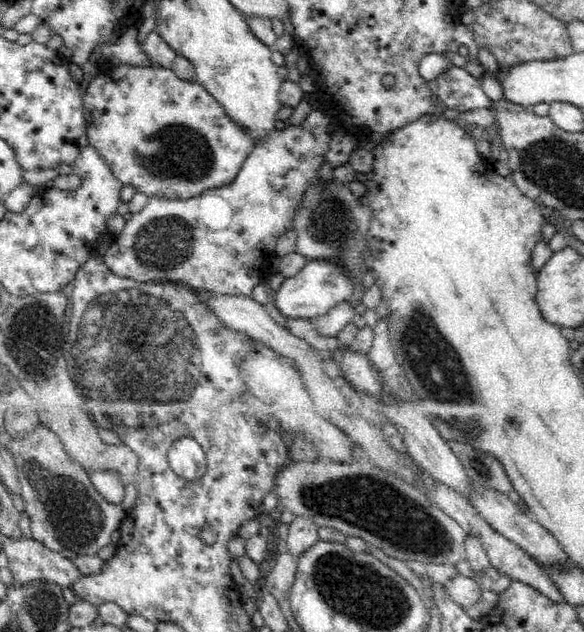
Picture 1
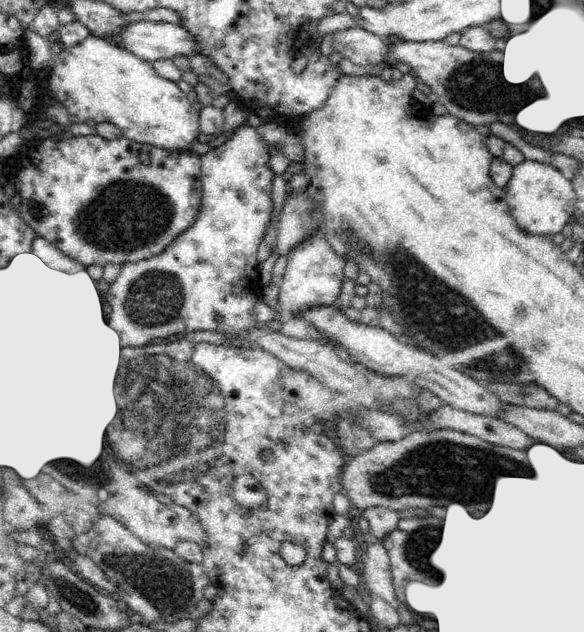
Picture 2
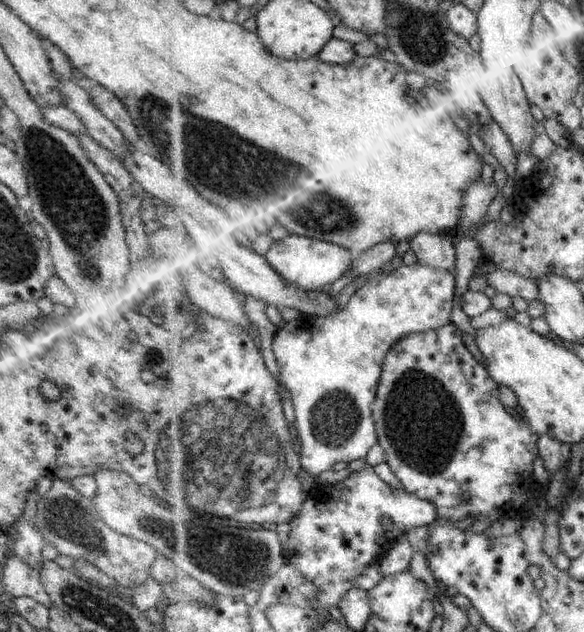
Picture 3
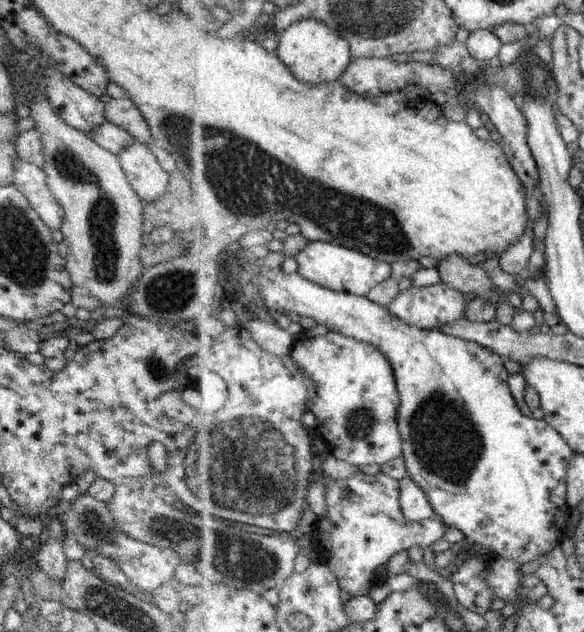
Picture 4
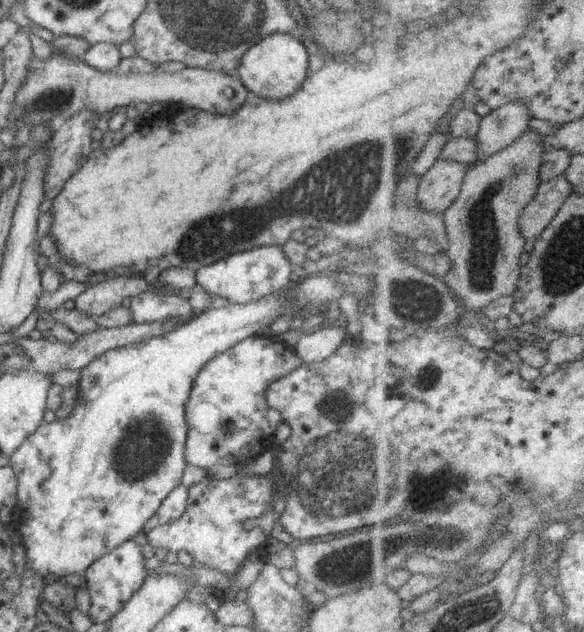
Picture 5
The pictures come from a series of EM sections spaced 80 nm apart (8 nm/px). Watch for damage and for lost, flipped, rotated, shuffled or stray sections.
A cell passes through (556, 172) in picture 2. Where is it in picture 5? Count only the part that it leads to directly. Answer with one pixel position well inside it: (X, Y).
(276, 67)

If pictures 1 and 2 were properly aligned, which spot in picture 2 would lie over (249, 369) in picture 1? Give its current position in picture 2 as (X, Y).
(274, 386)

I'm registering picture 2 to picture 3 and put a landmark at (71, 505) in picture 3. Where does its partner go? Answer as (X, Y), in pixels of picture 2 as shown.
(180, 577)

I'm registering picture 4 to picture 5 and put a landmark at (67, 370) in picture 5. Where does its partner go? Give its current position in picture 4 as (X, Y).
(517, 362)

